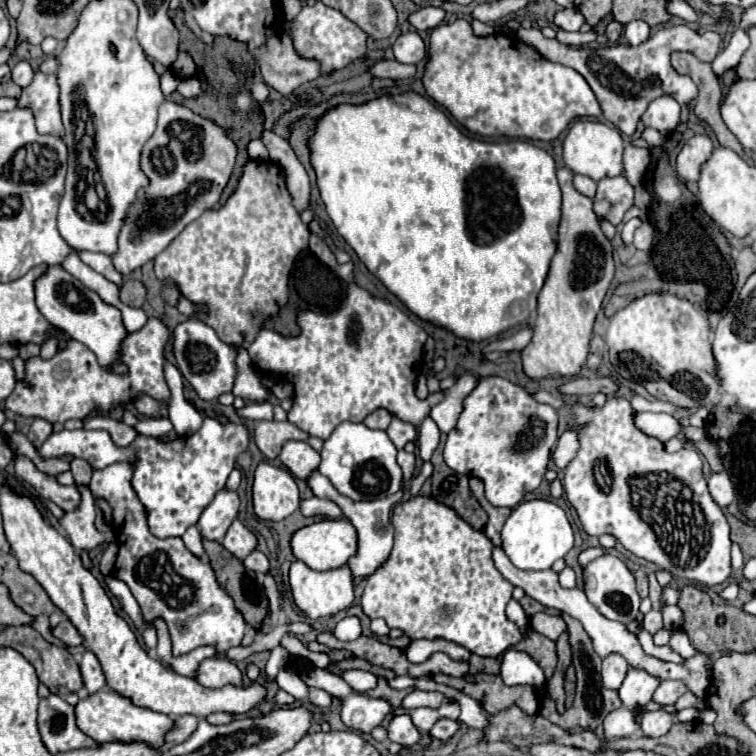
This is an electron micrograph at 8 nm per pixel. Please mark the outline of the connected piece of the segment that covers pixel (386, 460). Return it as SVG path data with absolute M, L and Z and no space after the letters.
M339 424L321 450L319 472L325 474L331 484L351 500L375 500L395 494L401 484L401 468L395 460L397 448L389 440L385 430L371 430L365 424Z

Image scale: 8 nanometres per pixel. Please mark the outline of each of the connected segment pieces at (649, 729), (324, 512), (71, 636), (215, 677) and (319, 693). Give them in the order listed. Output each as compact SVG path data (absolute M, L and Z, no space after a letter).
M655 710L655 712L647 712L641 720L641 732L649 738L659 738L665 732L669 732L669 728L673 726L673 718L669 712L665 710Z
M307 498L301 500L301 514L305 518L311 516L325 516L325 518L341 518L343 512L337 508L337 504L333 504L331 500L321 500L321 498Z
M63 620L55 630L53 630L53 636L59 638L65 646L79 646L83 642L81 634L73 628L73 624L69 620Z
M205 658L197 666L195 680L207 688L223 688L225 684L243 684L243 672L227 658Z
M311 688L311 692L309 692L309 700L311 700L311 704L313 706L319 706L319 708L331 708L331 704L333 704L333 700L331 700L331 696L327 694L327 692L323 692L323 690L317 690L317 688Z

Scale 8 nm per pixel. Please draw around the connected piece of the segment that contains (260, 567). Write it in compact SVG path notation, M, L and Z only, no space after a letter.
M253 550L245 560L243 560L243 566L247 568L247 570L253 570L253 572L261 572L261 574L265 574L265 572L269 572L269 560L267 560L267 556L263 554L263 552L259 552L259 550Z

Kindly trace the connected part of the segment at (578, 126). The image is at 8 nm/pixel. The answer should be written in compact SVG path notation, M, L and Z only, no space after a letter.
M579 118L569 126L567 136L563 140L563 160L567 168L593 180L601 180L605 176L619 176L623 174L623 138L619 130L609 128L595 118Z

